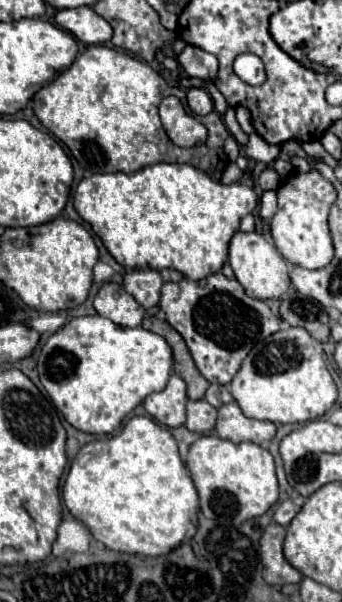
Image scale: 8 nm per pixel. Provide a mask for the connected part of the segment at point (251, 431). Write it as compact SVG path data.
M229 402L219 408L219 418L217 418L215 430L217 430L219 438L231 440L235 444L241 444L241 442L263 444L275 436L277 426L267 420L247 418L241 412L237 402Z

